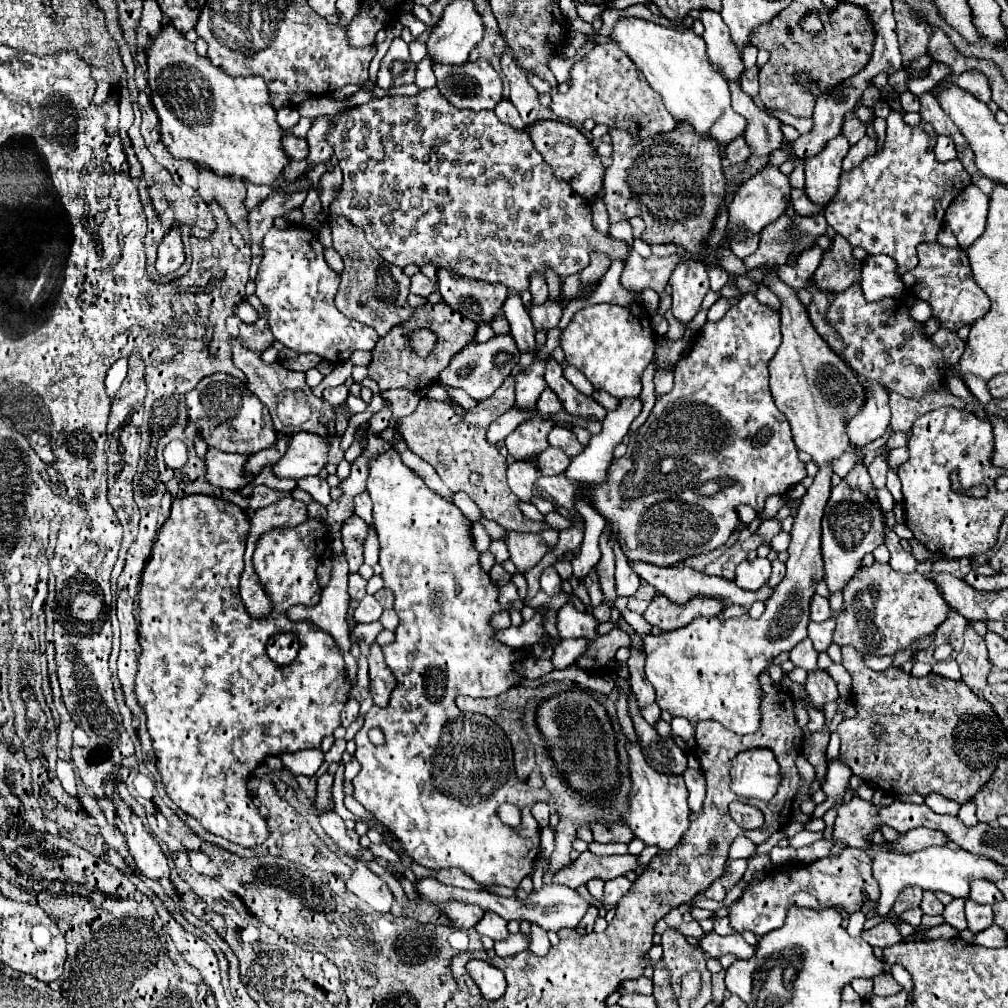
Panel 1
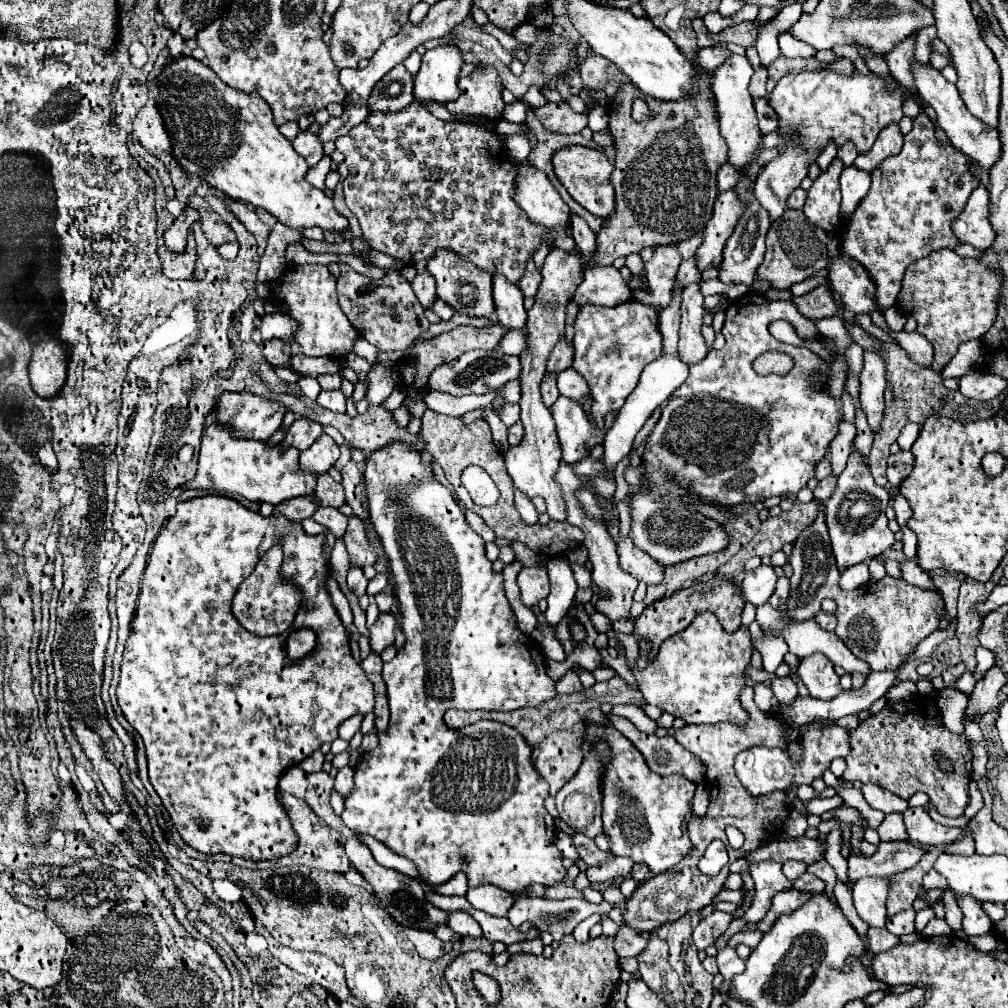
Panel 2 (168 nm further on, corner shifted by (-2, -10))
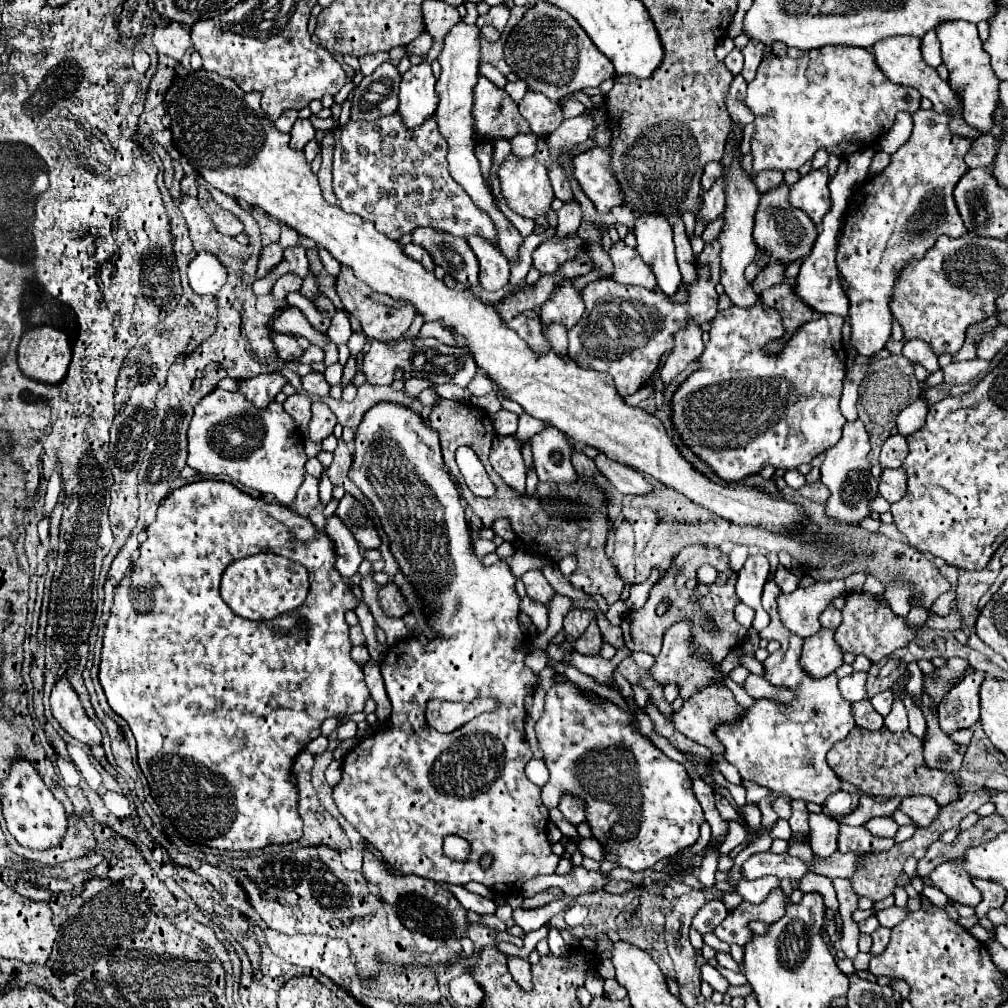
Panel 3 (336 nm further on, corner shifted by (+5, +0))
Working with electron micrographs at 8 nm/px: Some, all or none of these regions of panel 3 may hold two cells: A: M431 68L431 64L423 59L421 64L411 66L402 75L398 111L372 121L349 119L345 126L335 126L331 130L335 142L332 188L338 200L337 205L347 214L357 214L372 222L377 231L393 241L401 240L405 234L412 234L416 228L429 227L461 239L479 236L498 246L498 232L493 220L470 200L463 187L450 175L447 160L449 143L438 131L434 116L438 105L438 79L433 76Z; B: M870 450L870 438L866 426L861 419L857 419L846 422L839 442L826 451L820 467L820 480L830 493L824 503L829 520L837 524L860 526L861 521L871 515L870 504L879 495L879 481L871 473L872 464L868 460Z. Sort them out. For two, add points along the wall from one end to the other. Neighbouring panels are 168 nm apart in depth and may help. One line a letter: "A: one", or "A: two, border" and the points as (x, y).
A: two, border (398, 111), (407, 127), (418, 126), (430, 115), (433, 116)
B: one

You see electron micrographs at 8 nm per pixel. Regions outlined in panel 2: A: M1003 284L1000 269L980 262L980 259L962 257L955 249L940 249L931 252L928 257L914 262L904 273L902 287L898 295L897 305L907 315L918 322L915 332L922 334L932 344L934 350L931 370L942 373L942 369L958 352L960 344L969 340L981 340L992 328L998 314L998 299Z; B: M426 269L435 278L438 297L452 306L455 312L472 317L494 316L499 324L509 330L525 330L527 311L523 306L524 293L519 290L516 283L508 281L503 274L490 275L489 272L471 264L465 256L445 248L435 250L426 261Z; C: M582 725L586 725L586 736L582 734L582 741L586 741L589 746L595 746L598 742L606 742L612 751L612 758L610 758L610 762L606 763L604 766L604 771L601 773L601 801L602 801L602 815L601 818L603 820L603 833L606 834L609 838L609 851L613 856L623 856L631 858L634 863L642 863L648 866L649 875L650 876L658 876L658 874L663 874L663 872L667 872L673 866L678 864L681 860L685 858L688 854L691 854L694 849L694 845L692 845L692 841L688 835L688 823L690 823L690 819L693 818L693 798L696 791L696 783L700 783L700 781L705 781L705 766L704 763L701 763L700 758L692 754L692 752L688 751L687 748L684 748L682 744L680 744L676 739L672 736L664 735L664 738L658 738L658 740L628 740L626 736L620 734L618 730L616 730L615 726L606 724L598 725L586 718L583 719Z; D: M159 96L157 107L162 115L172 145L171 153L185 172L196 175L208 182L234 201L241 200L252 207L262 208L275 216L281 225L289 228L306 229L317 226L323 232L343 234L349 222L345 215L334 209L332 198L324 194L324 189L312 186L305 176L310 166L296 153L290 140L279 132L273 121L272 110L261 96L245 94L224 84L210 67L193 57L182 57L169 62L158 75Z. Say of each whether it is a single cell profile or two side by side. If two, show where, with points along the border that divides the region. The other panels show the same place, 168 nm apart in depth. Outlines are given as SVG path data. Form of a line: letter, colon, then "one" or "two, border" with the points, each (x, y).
A: one
B: two, border (491, 275), (490, 291), (494, 315)
C: two, border (632, 741), (645, 763), (655, 773), (667, 775), (678, 772), (695, 783)
D: one

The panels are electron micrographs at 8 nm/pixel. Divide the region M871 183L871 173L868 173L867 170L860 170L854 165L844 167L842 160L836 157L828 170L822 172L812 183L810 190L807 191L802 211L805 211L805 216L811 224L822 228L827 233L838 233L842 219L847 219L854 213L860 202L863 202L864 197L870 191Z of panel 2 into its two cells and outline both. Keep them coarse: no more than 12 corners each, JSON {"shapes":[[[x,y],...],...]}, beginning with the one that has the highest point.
{"shapes":[[[836,157],[812,183],[802,208],[808,221],[827,233],[840,231]],[[844,167],[840,215],[847,219],[870,191],[871,173]]]}

